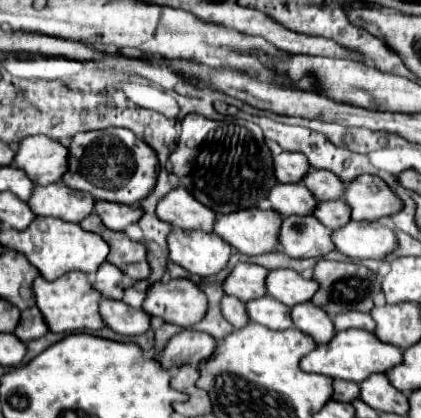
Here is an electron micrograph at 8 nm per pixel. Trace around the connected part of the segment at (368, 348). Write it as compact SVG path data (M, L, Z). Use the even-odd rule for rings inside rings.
M347 329L347 331L337 331L335 337L327 345L315 347L315 351L307 353L301 359L301 369L307 373L321 373L327 377L339 377L345 381L355 381L361 383L367 379L371 373L385 373L397 363L401 363L403 351L395 345L379 341L373 333L367 333L363 329Z

